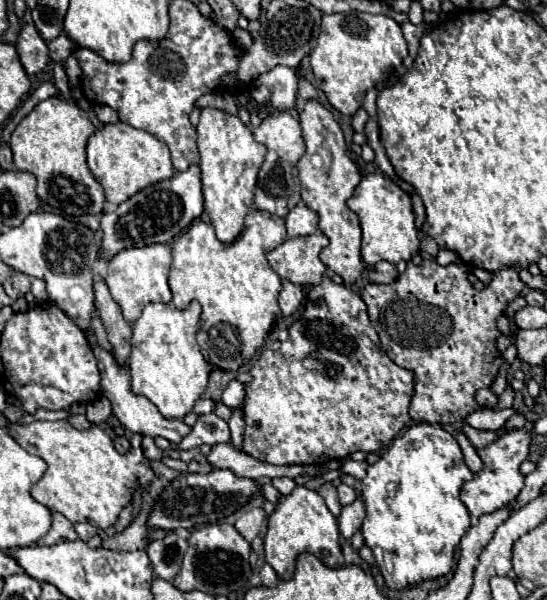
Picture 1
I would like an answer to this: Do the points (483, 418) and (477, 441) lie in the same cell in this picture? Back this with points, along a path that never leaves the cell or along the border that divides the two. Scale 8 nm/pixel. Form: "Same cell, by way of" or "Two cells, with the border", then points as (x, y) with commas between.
Two cells, with the border (465, 422), (469, 424), (469, 426), (472, 426), (477, 430), (499, 432)

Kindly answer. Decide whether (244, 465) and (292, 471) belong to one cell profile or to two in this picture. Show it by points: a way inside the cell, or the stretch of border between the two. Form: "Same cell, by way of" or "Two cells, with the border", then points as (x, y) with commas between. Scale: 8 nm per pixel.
Same cell, by way of (256, 471)

